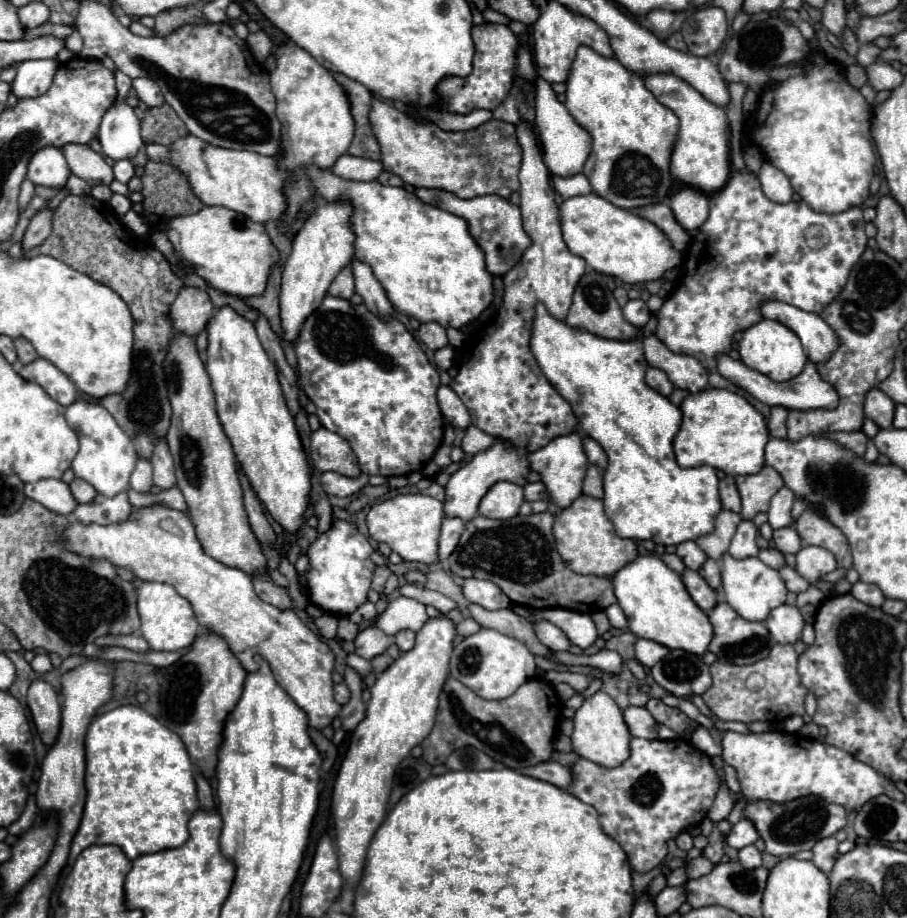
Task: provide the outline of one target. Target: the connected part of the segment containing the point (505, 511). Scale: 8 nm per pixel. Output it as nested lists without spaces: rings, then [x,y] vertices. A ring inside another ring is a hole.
[[[496,482],[482,498],[478,512],[486,518],[506,520],[506,518],[514,518],[514,514],[518,514],[522,502],[524,502],[522,486],[512,484],[512,482]]]

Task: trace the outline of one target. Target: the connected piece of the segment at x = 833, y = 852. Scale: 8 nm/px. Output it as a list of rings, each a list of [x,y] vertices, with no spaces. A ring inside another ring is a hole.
[[[834,836],[830,838],[822,838],[822,842],[816,842],[814,848],[814,864],[824,870],[824,872],[830,872],[834,862],[836,862],[836,856],[838,856],[838,840]]]

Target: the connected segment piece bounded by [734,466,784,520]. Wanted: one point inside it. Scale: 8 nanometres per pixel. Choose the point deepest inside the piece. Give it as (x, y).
(756, 490)

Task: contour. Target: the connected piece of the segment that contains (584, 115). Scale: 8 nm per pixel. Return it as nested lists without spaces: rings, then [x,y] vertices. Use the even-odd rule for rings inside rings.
[[[580,46],[566,80],[566,108],[592,136],[592,152],[586,160],[584,174],[598,196],[624,210],[668,200],[672,188],[670,152],[678,134],[678,116],[646,90],[640,74],[630,72],[616,58],[606,58],[588,46]]]

